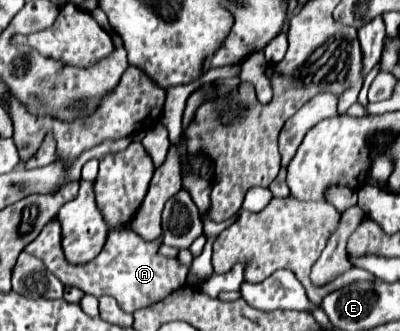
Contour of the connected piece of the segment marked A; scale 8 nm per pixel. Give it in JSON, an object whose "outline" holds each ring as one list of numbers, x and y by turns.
{"outline":[[133,142,129,144,127,150,109,154,101,160,99,176,95,180,95,202,103,214,105,224,109,226,109,234,101,254,89,264,73,266,65,260,61,250,61,226,57,218,53,218,53,222,49,222,49,226,45,226,45,230,41,230,41,234,33,242,29,242,25,252,43,260,43,264,63,282,63,286,75,286,95,298,113,296,125,312,135,312,139,308,163,300,173,290,185,284,189,268,181,266,177,258,159,256,158,249,162,244,162,237,156,241,145,242,129,226,133,214,137,214,137,206,141,206,147,194,153,172,155,172,155,164,147,154,147,150,143,148,143,144,139,142]]}

